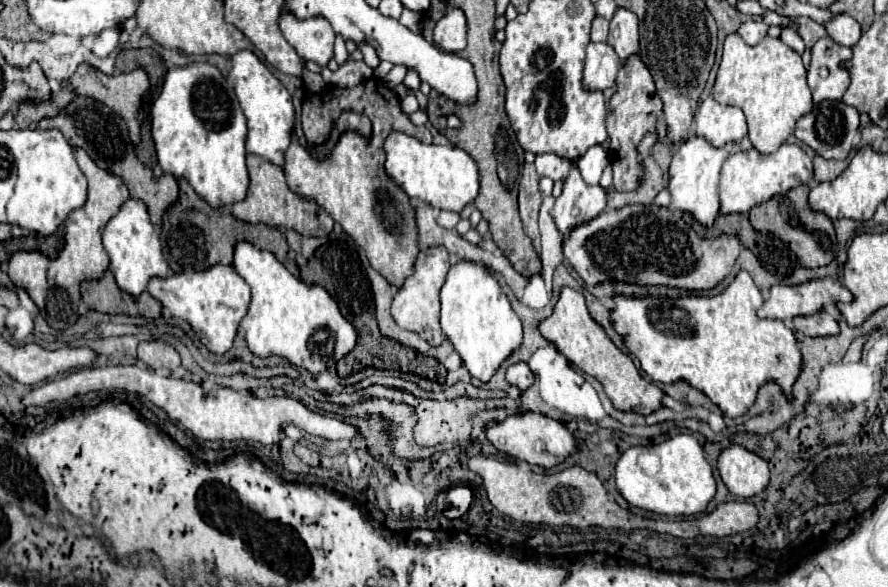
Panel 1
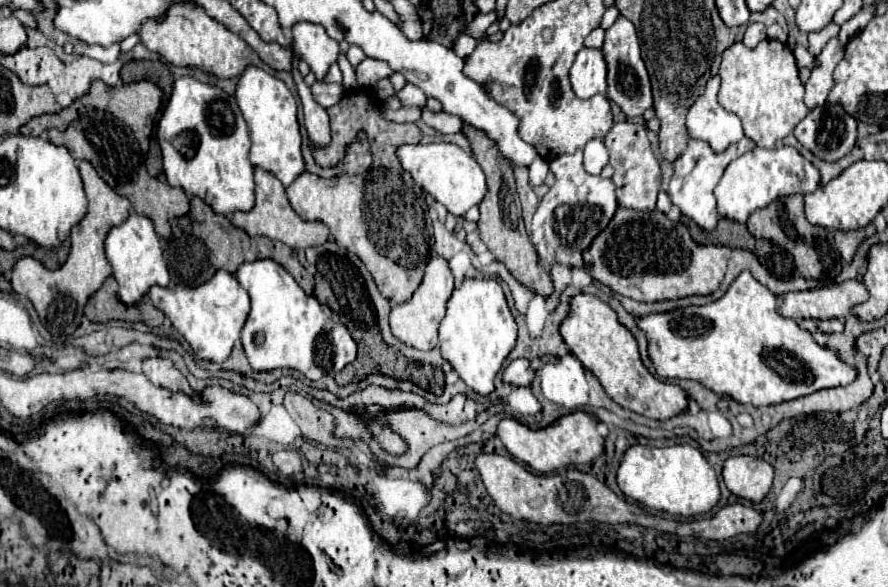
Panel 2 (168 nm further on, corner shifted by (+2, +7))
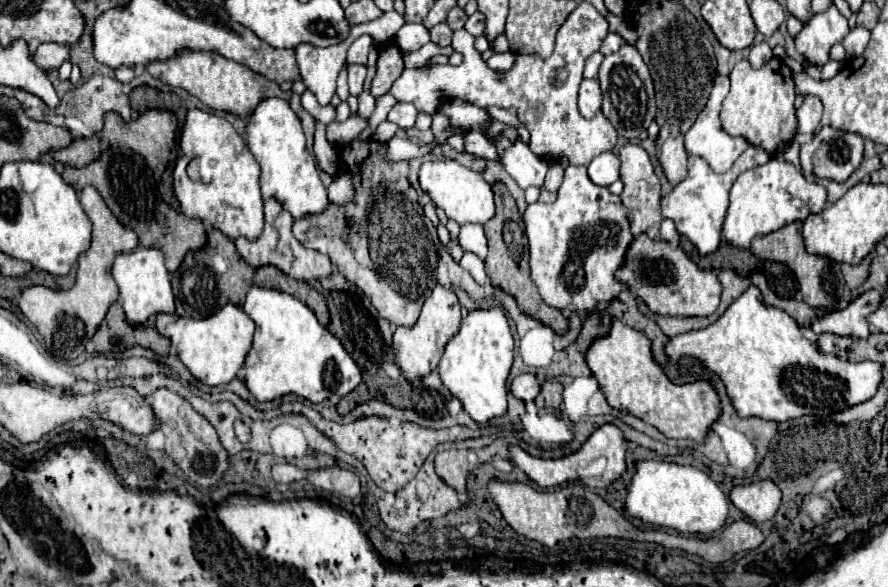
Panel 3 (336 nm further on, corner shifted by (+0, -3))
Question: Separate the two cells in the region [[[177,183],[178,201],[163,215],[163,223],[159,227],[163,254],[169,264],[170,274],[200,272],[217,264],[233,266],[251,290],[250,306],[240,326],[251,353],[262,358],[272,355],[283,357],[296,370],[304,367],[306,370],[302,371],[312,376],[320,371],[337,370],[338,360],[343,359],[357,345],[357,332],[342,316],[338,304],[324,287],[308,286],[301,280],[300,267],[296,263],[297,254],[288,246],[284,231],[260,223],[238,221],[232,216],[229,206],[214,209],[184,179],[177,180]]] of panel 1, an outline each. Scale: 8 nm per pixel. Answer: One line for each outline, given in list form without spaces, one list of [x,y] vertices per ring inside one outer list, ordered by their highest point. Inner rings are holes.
[[[184,179],[177,180],[177,183],[178,201],[163,215],[163,223],[159,227],[163,254],[169,264],[170,274],[200,272],[217,264],[233,266],[235,246],[241,241],[246,241],[258,249],[270,251],[294,277],[301,279],[300,267],[296,263],[297,254],[288,246],[284,231],[260,223],[238,221],[232,216],[229,206],[214,209],[201,199]]]
[[[241,241],[235,246],[233,268],[250,286],[251,300],[246,315],[241,322],[246,344],[255,357],[283,357],[296,370],[304,367],[304,373],[316,376],[320,371],[337,370],[339,359],[348,355],[357,345],[357,332],[353,325],[342,316],[338,304],[328,291],[320,285],[308,286],[305,281],[294,277],[290,270],[270,251],[254,247],[249,242]]]

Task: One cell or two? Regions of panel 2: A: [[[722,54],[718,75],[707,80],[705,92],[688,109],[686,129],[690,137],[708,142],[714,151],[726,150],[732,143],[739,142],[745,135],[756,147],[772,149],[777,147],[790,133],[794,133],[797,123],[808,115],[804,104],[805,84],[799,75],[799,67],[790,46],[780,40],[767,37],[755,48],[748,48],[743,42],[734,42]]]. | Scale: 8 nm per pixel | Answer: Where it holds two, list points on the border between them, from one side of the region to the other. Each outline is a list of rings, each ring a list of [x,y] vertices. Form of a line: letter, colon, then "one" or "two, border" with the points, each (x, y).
A: two, border (718, 75), (720, 84), (716, 99), (739, 119), (744, 134)

